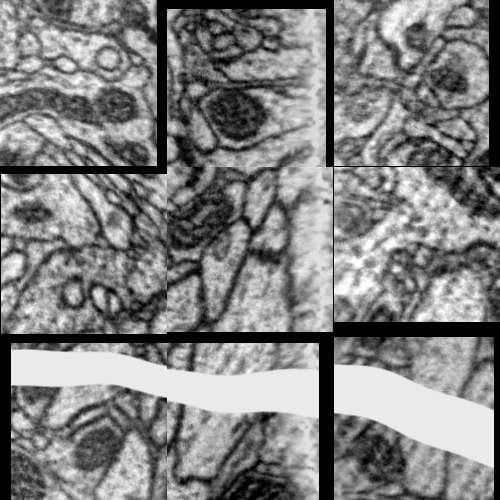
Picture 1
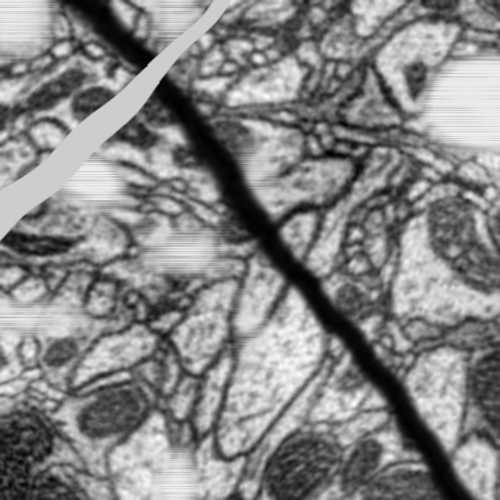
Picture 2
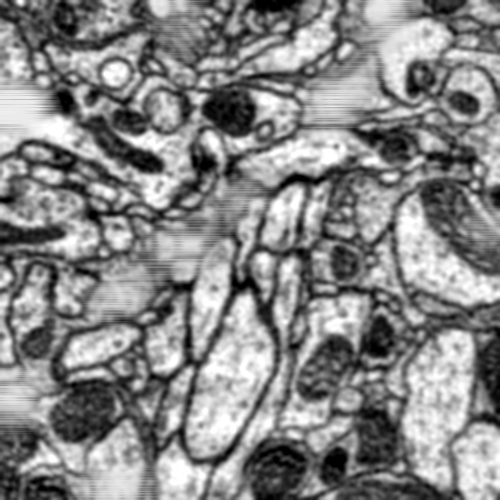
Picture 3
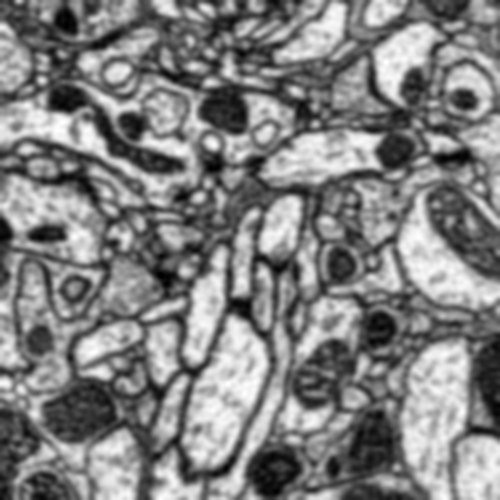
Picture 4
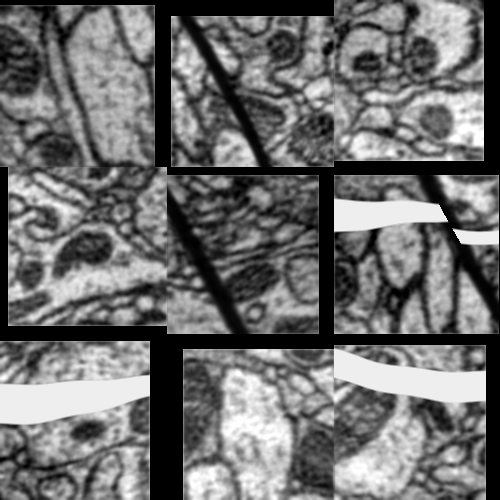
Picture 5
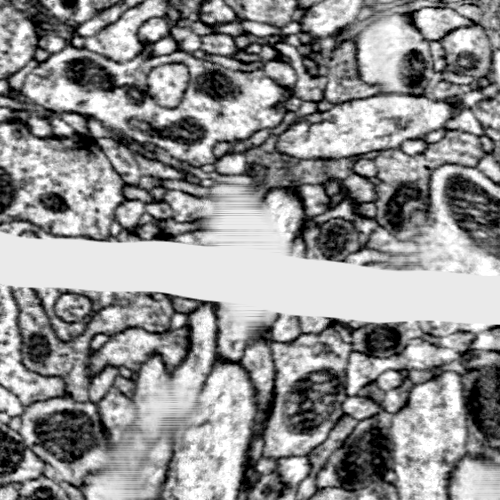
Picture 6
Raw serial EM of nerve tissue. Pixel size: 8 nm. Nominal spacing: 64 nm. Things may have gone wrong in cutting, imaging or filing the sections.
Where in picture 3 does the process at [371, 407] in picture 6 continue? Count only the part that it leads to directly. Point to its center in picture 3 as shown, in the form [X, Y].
[350, 401]

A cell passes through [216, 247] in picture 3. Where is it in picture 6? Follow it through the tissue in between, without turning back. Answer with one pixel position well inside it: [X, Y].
[188, 382]

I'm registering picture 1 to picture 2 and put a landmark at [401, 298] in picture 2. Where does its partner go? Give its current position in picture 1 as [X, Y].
[407, 225]

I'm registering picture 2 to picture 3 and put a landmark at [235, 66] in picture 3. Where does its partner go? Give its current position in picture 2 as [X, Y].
[222, 92]

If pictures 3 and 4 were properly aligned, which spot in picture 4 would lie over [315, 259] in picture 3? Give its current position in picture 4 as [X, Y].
[315, 259]

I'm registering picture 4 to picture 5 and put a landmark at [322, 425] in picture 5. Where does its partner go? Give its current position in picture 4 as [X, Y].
[369, 406]

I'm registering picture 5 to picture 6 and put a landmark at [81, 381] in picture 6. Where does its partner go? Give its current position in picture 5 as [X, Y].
[235, 71]

